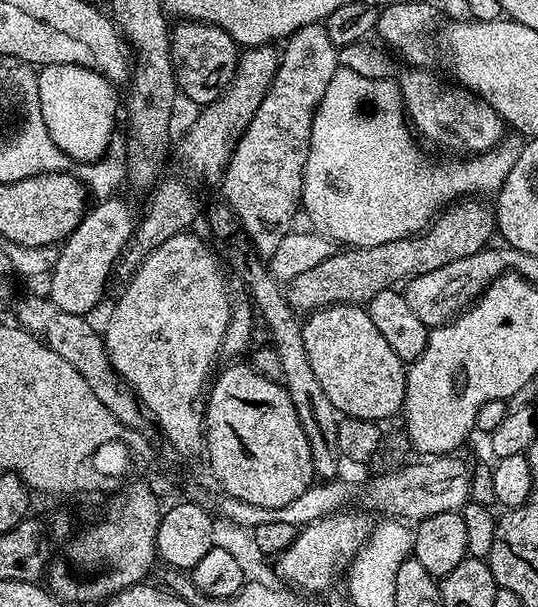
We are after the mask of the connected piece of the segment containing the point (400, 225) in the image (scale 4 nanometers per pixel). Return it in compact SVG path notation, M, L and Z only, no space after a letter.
M344 67L338 68L333 74L333 79L329 82L329 86L325 86L325 94L319 103L319 110L313 118L313 126L311 127L311 145L309 146L309 158L307 165L303 171L303 198L301 201L302 211L307 211L307 216L312 220L314 227L318 229L326 237L338 242L343 246L353 248L368 248L369 246L381 246L381 242L393 242L400 240L406 236L414 236L416 232L423 231L440 212L444 211L448 206L454 205L456 202L462 201L464 198L479 198L482 192L490 192L495 194L506 180L506 176L510 172L510 168L514 164L516 157L516 149L503 148L504 146L496 146L490 151L480 152L472 155L472 160L443 160L440 164L434 164L431 160L423 160L423 156L419 153L419 148L415 145L412 129L409 127L409 116L404 107L404 89L398 88L394 84L395 80L386 78L378 80L377 78L365 77L362 74L354 73L353 70Z

